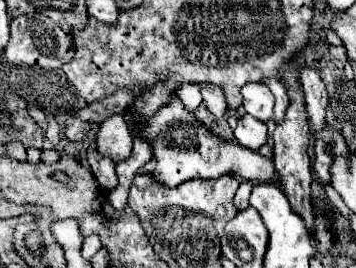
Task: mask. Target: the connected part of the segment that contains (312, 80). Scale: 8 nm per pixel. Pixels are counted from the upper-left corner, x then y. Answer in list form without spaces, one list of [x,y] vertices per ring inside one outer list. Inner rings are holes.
[[[299,67],[299,79],[301,89],[305,93],[305,105],[309,113],[309,121],[313,125],[313,131],[319,131],[325,125],[325,107],[327,107],[327,89],[321,81],[319,73],[309,67]]]

